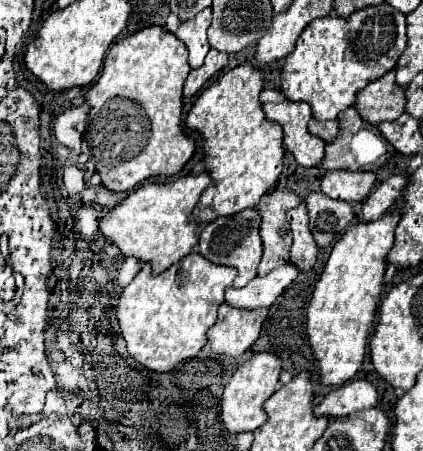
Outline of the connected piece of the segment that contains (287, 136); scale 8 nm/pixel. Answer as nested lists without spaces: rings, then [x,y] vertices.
[[[266,102],[262,104],[262,110],[266,114],[266,120],[276,122],[284,130],[284,148],[292,152],[296,162],[304,168],[316,166],[318,160],[324,158],[324,142],[322,138],[314,138],[306,130],[306,122],[312,118],[310,106],[304,106],[304,102]]]

